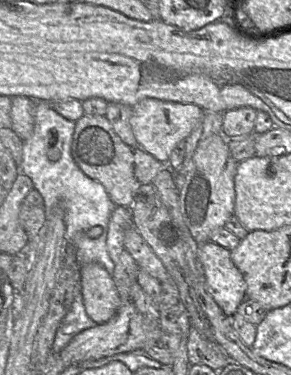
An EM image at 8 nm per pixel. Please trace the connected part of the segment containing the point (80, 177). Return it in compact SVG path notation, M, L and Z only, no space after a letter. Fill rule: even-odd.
M36 102L33 133L29 139L23 141L20 173L31 178L34 189L42 195L46 216L56 206L64 208L67 244L75 247L79 265L96 262L113 276L115 263L107 250L107 236L110 216L116 205L111 201L104 186L88 177L75 163L71 154L74 129L75 122L57 113L48 103ZM49 148L60 151L58 160L51 161L48 158ZM96 226L102 227L102 234L97 238L89 237L88 231Z

